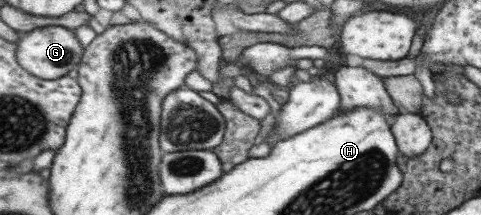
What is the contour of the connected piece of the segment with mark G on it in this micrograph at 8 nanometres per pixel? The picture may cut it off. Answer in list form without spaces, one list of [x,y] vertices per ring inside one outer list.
[[[64,26],[38,27],[30,31],[18,42],[18,61],[32,75],[42,79],[53,80],[67,76],[72,69],[82,63],[85,48],[77,38],[75,30]]]

